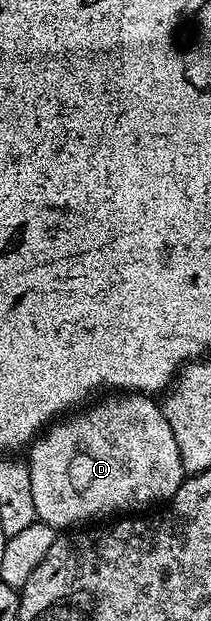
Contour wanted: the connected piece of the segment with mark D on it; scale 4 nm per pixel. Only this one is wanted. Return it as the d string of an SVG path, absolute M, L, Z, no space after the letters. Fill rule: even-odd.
M117 392L97 401L84 412L70 413L52 423L28 447L27 465L36 521L45 522L54 528L77 528L98 520L141 512L149 508L144 506L149 506L152 502L168 503L185 481L187 475L179 456L179 444L175 444L175 432L171 432L171 424L164 409L158 403L156 406L152 397Z

